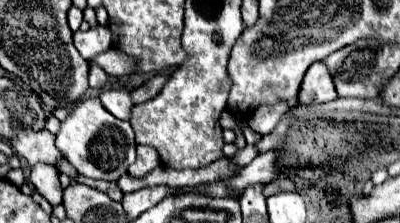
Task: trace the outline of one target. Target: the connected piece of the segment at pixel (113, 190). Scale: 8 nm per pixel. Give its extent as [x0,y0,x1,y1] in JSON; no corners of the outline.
[77,176,123,202]

